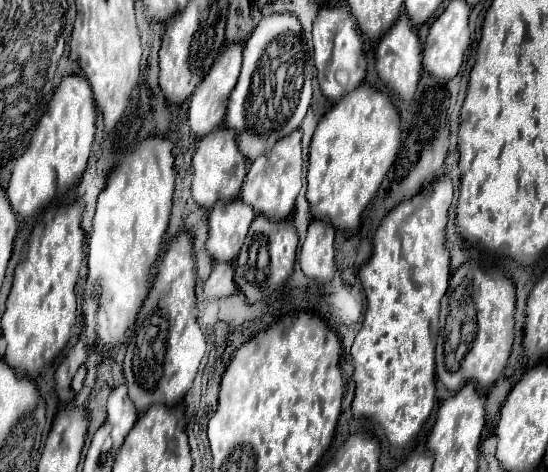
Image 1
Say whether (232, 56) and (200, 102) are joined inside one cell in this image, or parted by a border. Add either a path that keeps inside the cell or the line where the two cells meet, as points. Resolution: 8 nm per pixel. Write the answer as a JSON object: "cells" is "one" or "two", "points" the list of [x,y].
{"cells":"one","points":[[219,66]]}

